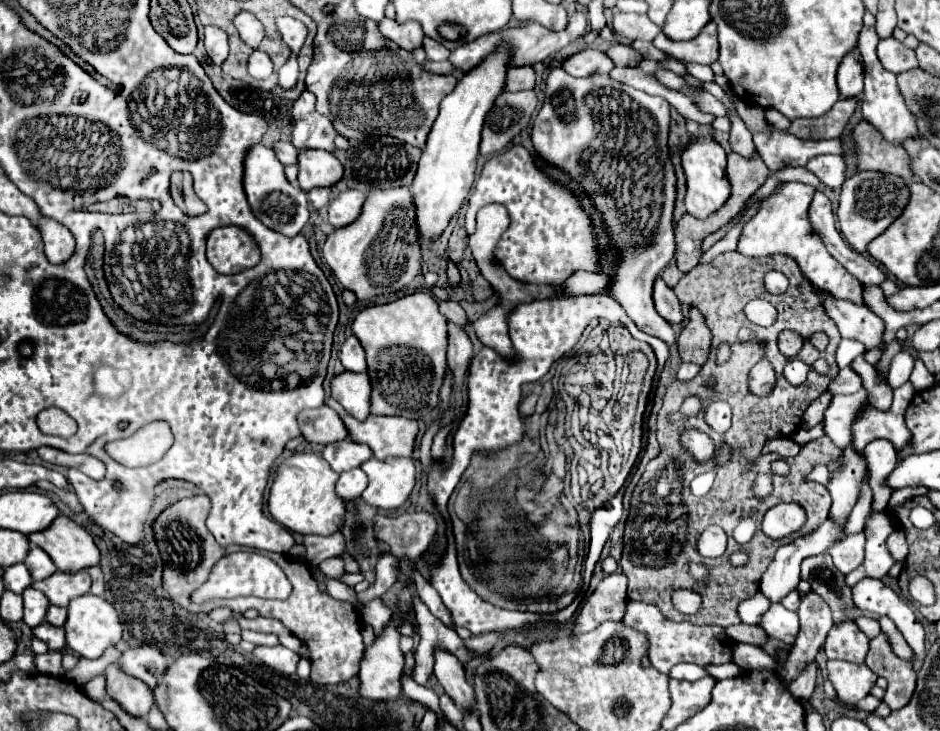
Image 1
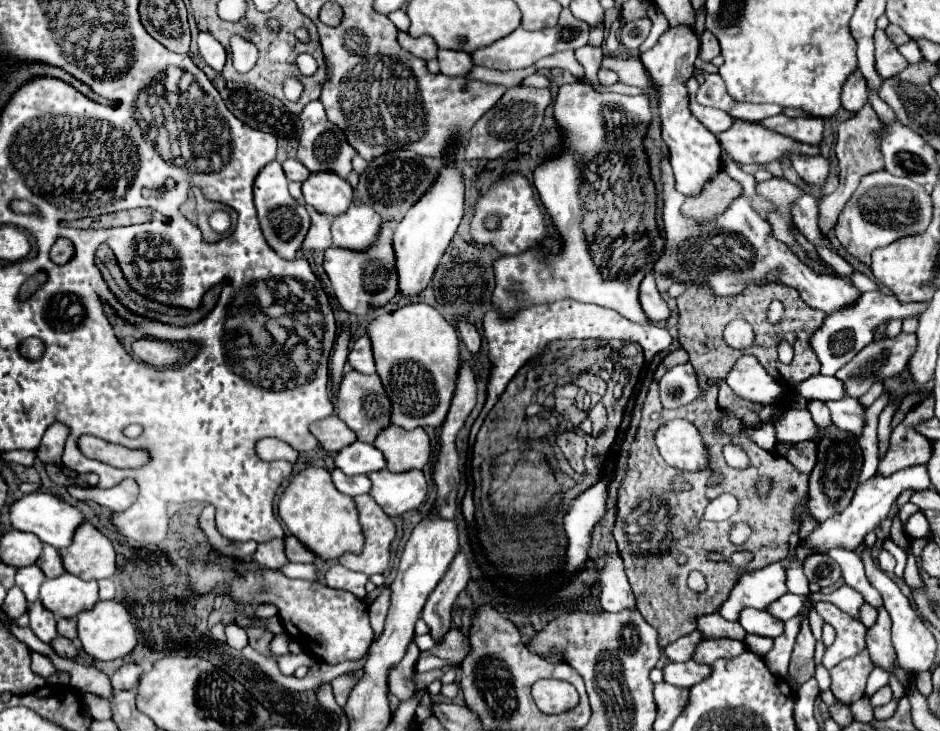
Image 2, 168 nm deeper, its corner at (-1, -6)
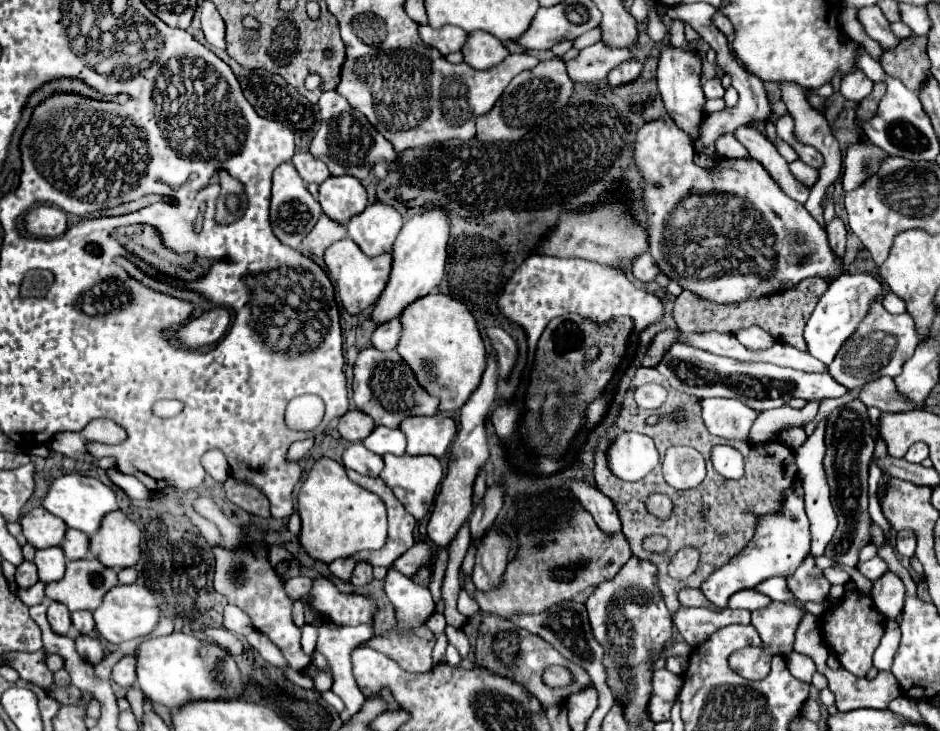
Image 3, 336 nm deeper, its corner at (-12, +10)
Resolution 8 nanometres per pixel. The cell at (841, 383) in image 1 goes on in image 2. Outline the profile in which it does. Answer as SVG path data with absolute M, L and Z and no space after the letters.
M815 374L807 380L799 382L795 388L795 394L801 394L807 400L839 400L843 398L843 384L835 380L835 376L823 376Z

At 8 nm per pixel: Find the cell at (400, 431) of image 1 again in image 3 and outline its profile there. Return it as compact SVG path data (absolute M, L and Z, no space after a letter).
M440 414L410 416L402 420L400 430L408 440L406 454L410 456L430 454L430 456L442 458L456 434L456 424L452 418L440 416Z

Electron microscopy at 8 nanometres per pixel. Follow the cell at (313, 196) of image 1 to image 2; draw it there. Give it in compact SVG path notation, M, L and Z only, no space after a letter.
M311 212L311 228L303 242L303 252L323 252L331 246L331 220L329 216L319 216Z

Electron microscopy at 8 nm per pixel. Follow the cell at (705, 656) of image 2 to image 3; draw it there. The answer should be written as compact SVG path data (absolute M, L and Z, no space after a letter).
M680 608L674 614L674 626L682 634L684 642L696 648L704 640L708 640L718 628L730 626L730 624L748 624L750 612L748 610L722 610L712 612L706 608Z

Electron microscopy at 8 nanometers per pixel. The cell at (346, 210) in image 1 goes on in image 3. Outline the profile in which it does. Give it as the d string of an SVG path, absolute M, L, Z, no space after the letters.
M372 202L358 216L348 220L346 230L364 254L378 256L392 250L402 224L402 214L396 208L390 208L390 204Z

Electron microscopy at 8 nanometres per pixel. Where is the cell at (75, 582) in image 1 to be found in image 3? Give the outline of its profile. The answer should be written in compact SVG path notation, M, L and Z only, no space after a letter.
M82 558L66 564L66 574L58 582L46 584L46 596L62 602L70 612L96 610L104 594L118 584L116 568L100 564L96 558Z

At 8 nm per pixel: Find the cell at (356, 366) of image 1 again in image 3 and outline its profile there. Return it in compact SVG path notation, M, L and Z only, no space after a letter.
M394 318L394 320L388 320L386 324L380 324L372 332L372 346L382 352L388 352L396 348L398 338L400 338L400 320Z

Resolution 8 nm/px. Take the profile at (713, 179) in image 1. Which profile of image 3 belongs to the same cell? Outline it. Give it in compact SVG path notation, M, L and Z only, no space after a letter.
M668 44L660 52L656 78L658 78L658 90L662 94L666 112L668 112L668 116L672 116L672 120L678 122L678 126L692 140L696 140L696 136L698 136L696 132L698 132L698 124L702 124L704 104L706 104L706 96L704 96L702 86L700 86L700 72L702 72L702 60L700 60L698 50L694 50L694 48L676 48L676 46Z

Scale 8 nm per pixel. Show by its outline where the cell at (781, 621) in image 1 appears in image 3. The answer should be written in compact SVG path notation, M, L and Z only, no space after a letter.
M740 590L736 592L730 602L728 608L744 608L744 610L758 610L758 608L766 608L772 600L768 596L762 596L762 592L754 592L754 590Z

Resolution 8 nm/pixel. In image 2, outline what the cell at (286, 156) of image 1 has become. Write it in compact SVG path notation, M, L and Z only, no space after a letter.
M285 160L283 162L283 170L285 170L285 174L287 174L287 178L291 180L291 182L305 182L307 178L309 178L309 174L311 172L307 172L307 168L303 166L303 164L299 164L299 160Z

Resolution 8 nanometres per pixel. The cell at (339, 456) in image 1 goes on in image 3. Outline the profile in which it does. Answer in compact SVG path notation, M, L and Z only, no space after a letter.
M376 426L370 436L366 436L362 440L364 448L368 448L374 454L394 454L394 456L402 456L404 448L406 448L406 438L400 430L390 430L386 426Z

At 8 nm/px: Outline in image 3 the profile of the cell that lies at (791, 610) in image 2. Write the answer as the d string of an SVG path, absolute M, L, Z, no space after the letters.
M768 578L762 584L758 584L756 590L766 594L766 596L770 596L772 600L778 600L778 602L794 600L794 594L786 588L786 580L784 578Z

